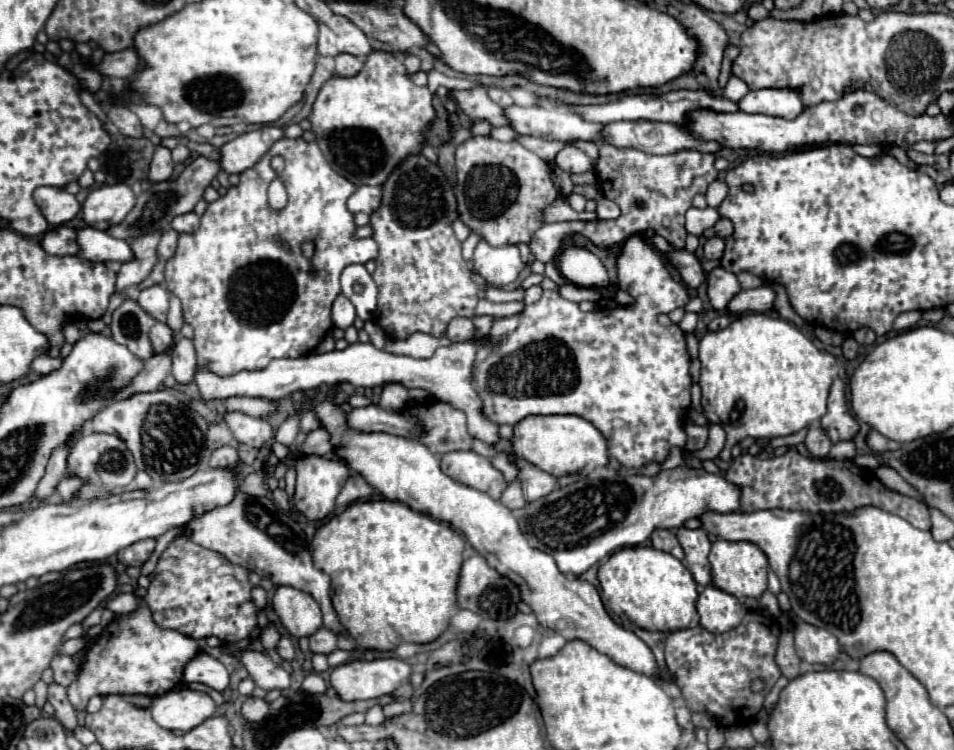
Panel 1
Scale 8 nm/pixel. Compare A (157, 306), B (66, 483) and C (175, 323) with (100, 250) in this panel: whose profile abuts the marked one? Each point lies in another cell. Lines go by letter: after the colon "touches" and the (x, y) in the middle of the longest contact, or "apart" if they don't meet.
A: apart
B: apart
C: apart

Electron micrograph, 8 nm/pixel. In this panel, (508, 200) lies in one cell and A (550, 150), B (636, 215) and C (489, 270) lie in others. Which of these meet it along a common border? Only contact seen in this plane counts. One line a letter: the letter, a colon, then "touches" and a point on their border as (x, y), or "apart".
A: touches (533, 153)
B: touches (534, 233)
C: touches (497, 246)

